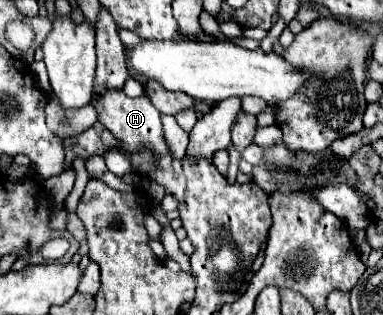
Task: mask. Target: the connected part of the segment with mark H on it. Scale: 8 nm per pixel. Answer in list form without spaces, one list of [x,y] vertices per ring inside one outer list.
[[[105,90],[101,94],[93,94],[91,106],[95,106],[99,122],[117,138],[121,140],[125,150],[137,152],[141,146],[151,148],[157,154],[165,154],[169,150],[169,144],[163,136],[163,126],[161,126],[161,114],[159,110],[151,104],[147,96],[139,98],[129,98],[123,90]]]

